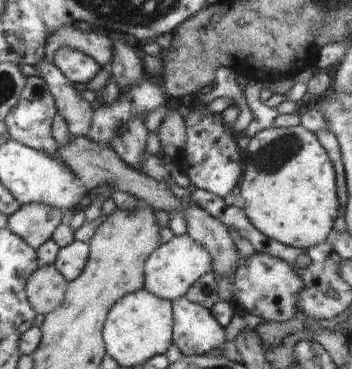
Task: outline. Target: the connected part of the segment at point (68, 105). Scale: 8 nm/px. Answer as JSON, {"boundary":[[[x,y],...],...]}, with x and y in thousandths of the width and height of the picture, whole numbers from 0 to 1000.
{"boundary":[[[122,160],[102,176],[102,198],[131,222],[159,282],[162,304],[188,328],[207,369],[247,371],[261,344],[261,282],[233,266],[210,228],[159,182]]]}

